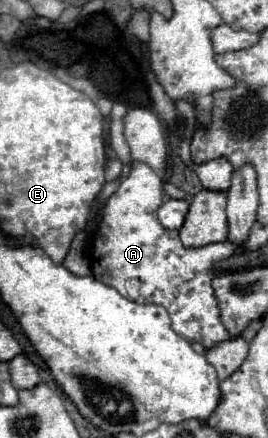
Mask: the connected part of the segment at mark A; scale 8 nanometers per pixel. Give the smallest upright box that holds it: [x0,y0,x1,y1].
[91,102,235,348]

